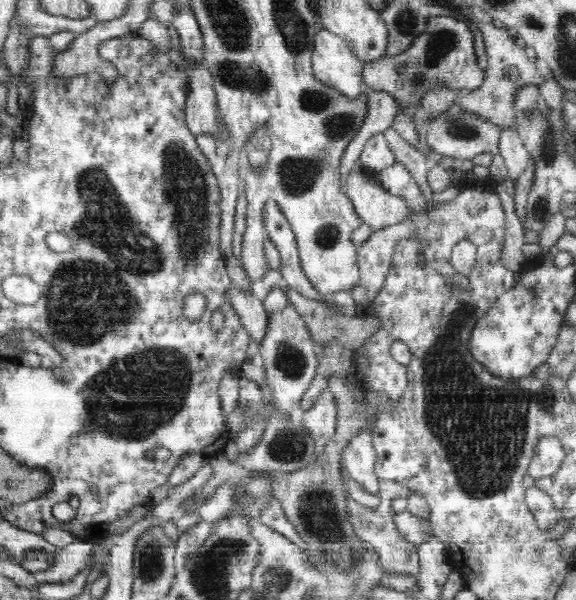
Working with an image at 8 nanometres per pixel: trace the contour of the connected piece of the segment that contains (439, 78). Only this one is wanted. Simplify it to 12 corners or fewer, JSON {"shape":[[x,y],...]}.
{"shape":[[431,17],[399,55],[367,62],[363,79],[401,111],[391,127],[411,146],[414,115],[437,86],[474,90],[485,72],[473,33]]}

